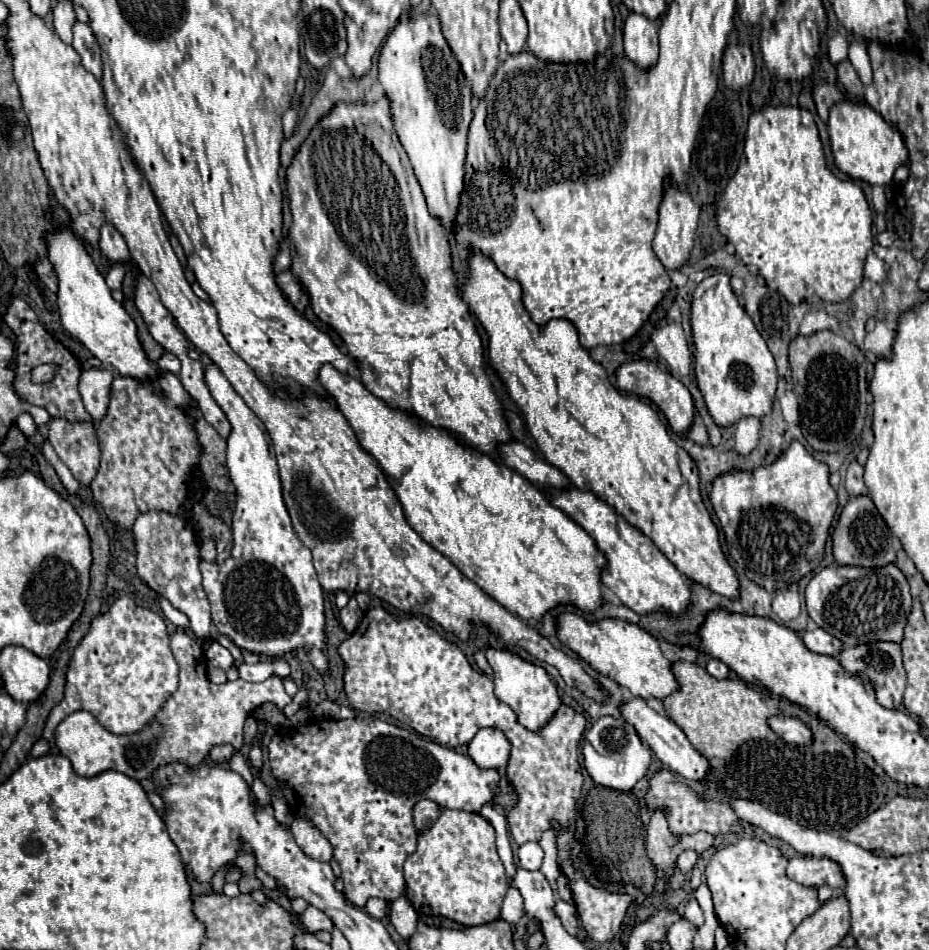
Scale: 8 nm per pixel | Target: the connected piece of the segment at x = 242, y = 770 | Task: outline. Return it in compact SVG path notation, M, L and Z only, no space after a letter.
M233 755L235 759L233 761L229 761L229 767L235 771L235 773L239 773L249 785L253 783L253 773L251 773L251 767L249 767L249 763L247 763L247 759L243 757L243 755Z

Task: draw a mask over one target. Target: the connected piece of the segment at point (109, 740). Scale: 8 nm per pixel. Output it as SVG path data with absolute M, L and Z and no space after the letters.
M177 629L171 635L171 651L173 657L179 665L179 689L169 697L169 701L163 705L161 713L153 719L153 725L147 725L141 733L135 735L113 735L105 731L99 721L89 713L89 711L75 711L67 715L55 729L55 745L61 751L61 755L69 757L73 769L81 777L95 777L103 771L119 771L125 773L137 781L141 779L151 779L151 773L157 765L163 765L165 761L185 761L187 765L199 765L211 751L213 745L219 743L231 743L237 751L243 747L243 723L245 719L263 703L273 703L279 709L291 703L291 697L283 689L283 679L281 677L269 677L263 683L249 683L243 679L237 681L227 681L223 685L213 685L207 675L205 675L205 655L201 649L201 643L189 637L189 633Z

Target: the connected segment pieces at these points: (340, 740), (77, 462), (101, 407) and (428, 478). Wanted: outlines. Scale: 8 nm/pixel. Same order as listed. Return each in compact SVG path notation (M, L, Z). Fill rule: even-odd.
M343 719L343 721L317 721L293 731L291 737L275 735L269 743L269 759L273 775L293 811L309 813L313 823L333 845L333 857L341 867L345 883L343 895L355 907L365 907L369 897L397 901L405 895L403 863L417 849L417 831L413 827L413 805L425 797L449 809L479 813L483 805L493 801L499 785L497 769L479 769L469 757L423 739L415 731L395 727L379 719Z
M53 419L49 425L49 441L61 461L71 469L81 485L89 485L99 465L99 443L93 425L77 425L65 419Z
M87 369L81 373L79 393L85 409L95 421L101 421L107 415L111 383L113 383L111 369Z
M325 365L321 371L319 371L319 383L327 389L327 393L333 397L333 401L337 403L337 407L341 409L341 413L345 415L345 419L349 421L349 425L353 427L353 431L357 433L357 439L361 443L361 447L365 447L365 451L369 451L377 463L381 465L389 485L393 487L397 499L401 501L403 505L403 511L405 511L405 517L409 521L409 525L429 543L433 545L437 551L441 551L467 579L471 579L475 585L479 585L489 597L493 597L497 603L501 603L507 611L511 611L513 615L517 615L519 619L523 621L541 621L543 615L559 605L573 605L577 609L581 609L583 613L593 613L597 611L601 605L603 605L603 595L601 595L601 587L603 587L603 581L601 581L601 573L607 565L607 559L605 555L601 553L601 549L597 547L597 543L569 517L565 515L561 509L553 507L549 497L539 491L533 483L529 483L525 477L521 477L519 473L515 473L513 469L509 469L507 465L503 463L495 463L491 457L487 455L481 455L477 453L475 449L471 447L465 447L461 443L457 443L455 437L451 437L445 429L435 429L435 427L427 427L427 425L421 425L415 417L411 415L405 415L403 411L397 411L397 409L391 409L387 407L379 397L375 397L371 391L365 389L365 385L361 381L357 381L355 377L351 375L343 375L339 373L337 369L333 369L331 365Z

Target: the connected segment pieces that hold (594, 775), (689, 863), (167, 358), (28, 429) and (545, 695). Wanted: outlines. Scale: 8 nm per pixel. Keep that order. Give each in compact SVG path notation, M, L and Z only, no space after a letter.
M601 717L597 719L591 729L585 731L585 743L583 743L583 763L589 773L589 777L603 787L611 787L617 791L631 791L639 779L645 777L651 761L651 751L645 747L633 729L623 719L615 717Z
M685 851L685 853L681 853L681 857L677 859L679 871L681 871L683 875L691 873L691 869L697 865L697 859L699 859L699 855L697 855L695 851Z
M165 353L165 355L157 361L157 365L159 365L163 371L169 371L169 373L173 373L173 375L179 375L179 369L181 369L179 359L177 359L173 353Z
M21 413L21 415L17 417L17 427L19 427L27 437L31 437L31 435L35 433L35 429L37 429L37 425L33 423L33 419L31 419L29 413Z
M487 649L485 655L487 655L487 661L489 661L491 669L493 669L495 695L515 711L519 725L523 725L525 729L529 729L533 733L539 733L553 719L553 715L561 707L557 687L553 685L553 681L545 673L545 669L527 663L519 655L513 655L509 651Z

